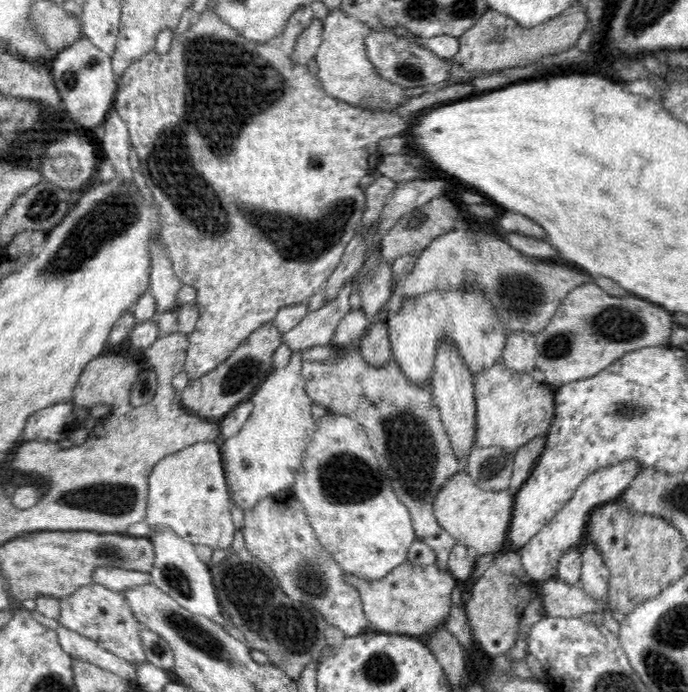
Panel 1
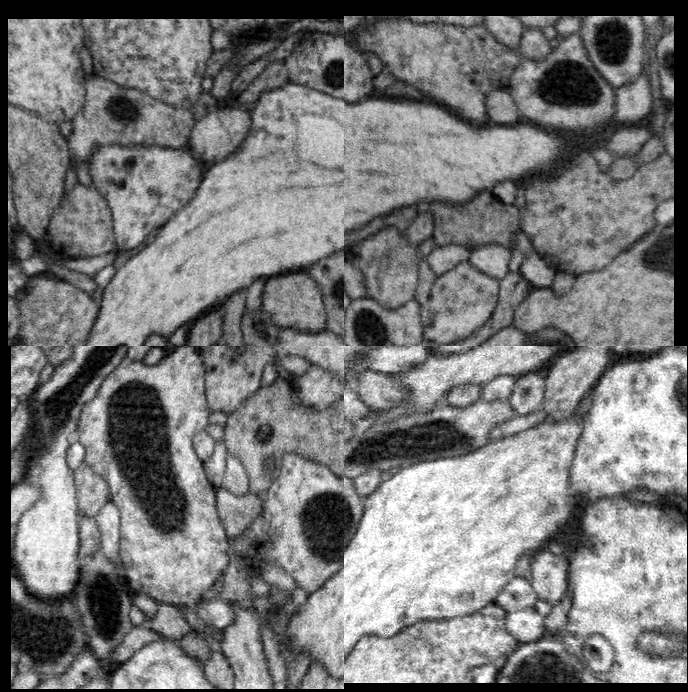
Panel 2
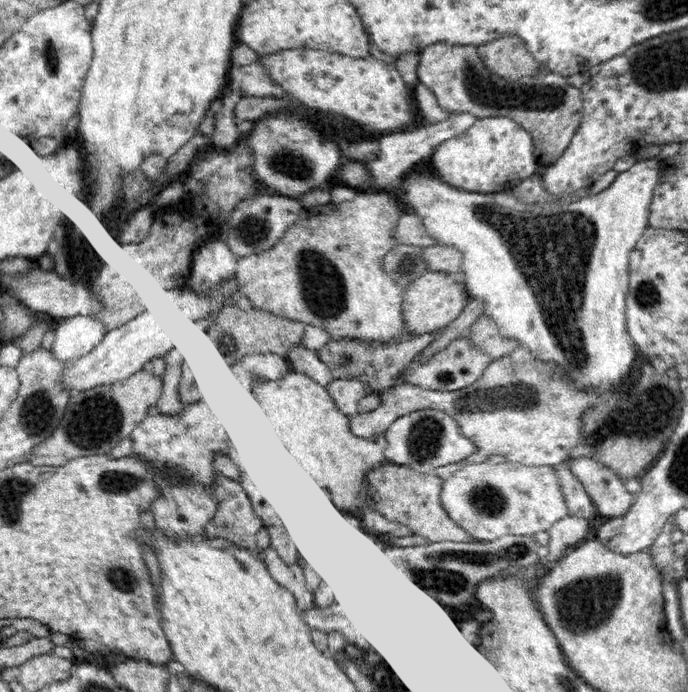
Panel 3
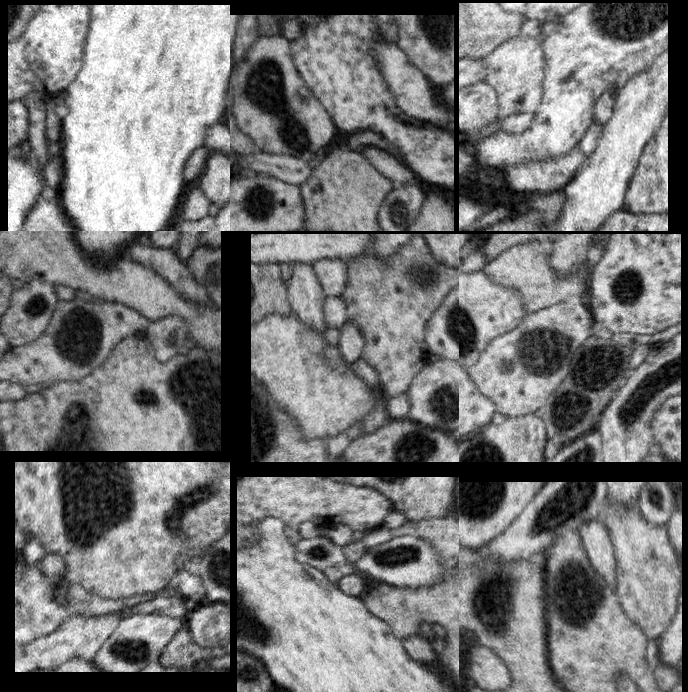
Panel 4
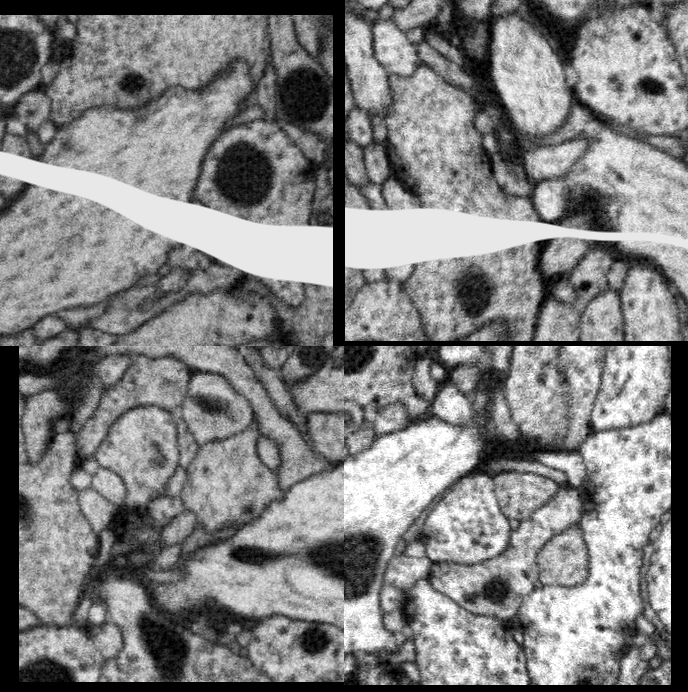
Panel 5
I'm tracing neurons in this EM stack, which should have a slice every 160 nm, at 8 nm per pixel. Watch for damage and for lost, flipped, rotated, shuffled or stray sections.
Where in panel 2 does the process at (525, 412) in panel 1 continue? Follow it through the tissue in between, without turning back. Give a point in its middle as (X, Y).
(231, 370)

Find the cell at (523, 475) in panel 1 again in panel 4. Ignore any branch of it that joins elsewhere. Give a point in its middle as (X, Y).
(389, 166)

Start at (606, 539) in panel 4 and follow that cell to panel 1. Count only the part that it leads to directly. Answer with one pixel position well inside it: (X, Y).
(115, 579)

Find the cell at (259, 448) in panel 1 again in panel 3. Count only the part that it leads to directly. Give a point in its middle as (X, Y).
(425, 438)

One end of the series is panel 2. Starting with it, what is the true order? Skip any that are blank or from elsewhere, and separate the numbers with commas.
2, 5, 3, 4, 1

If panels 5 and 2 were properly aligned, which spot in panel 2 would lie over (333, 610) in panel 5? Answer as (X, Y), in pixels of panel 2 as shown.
(314, 102)

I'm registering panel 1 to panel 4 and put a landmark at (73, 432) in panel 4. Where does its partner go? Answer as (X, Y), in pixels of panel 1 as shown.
(267, 75)

